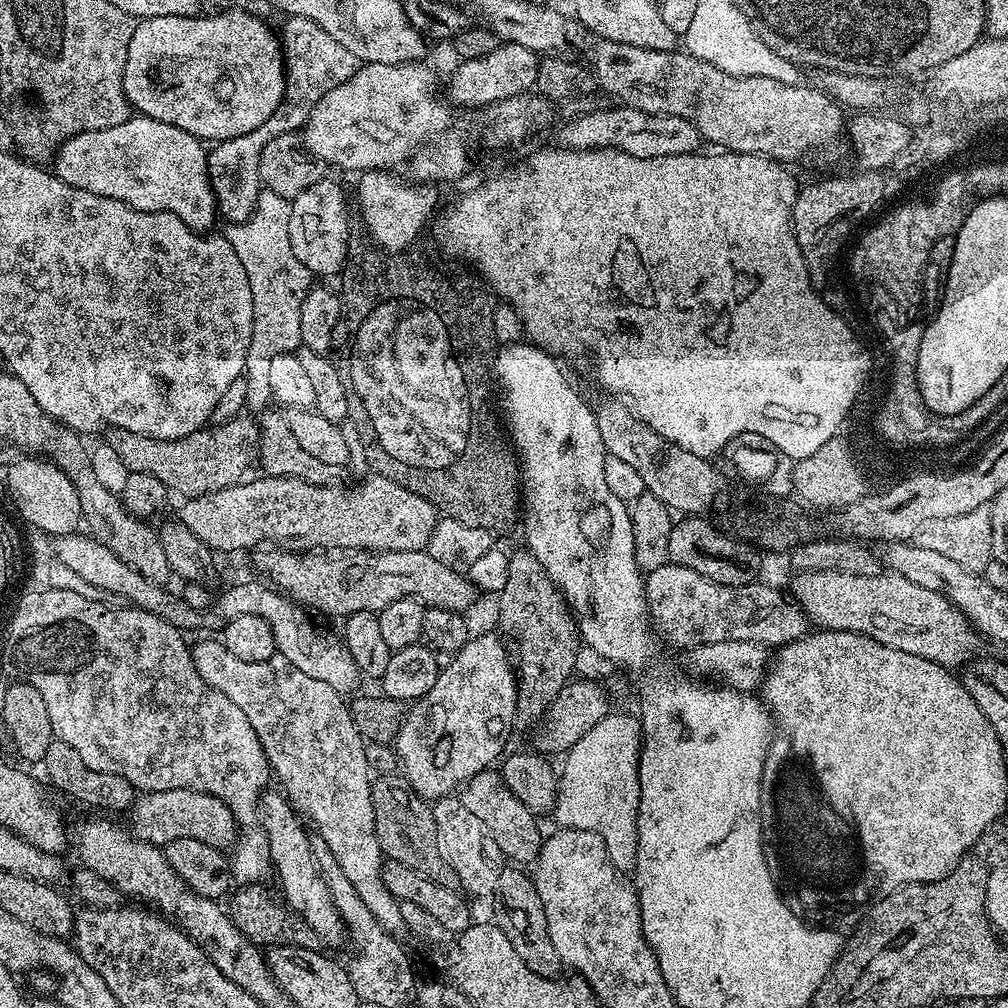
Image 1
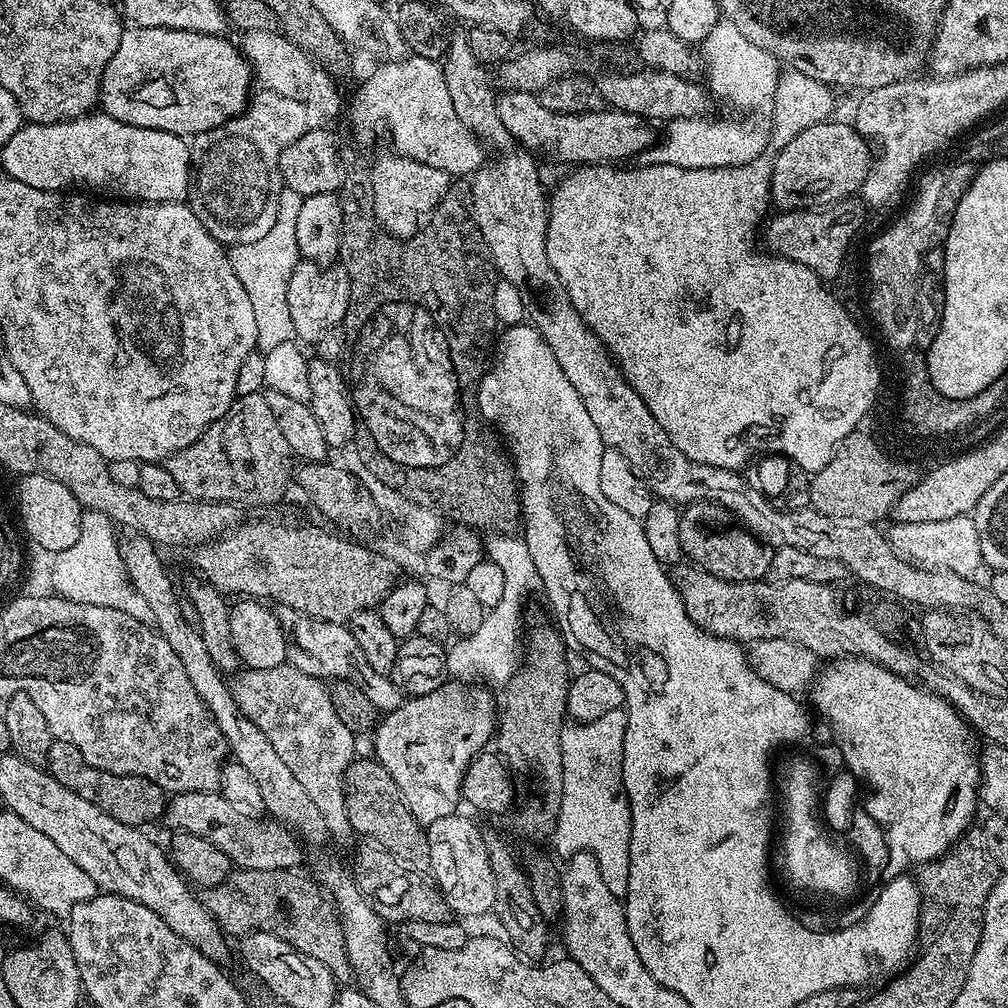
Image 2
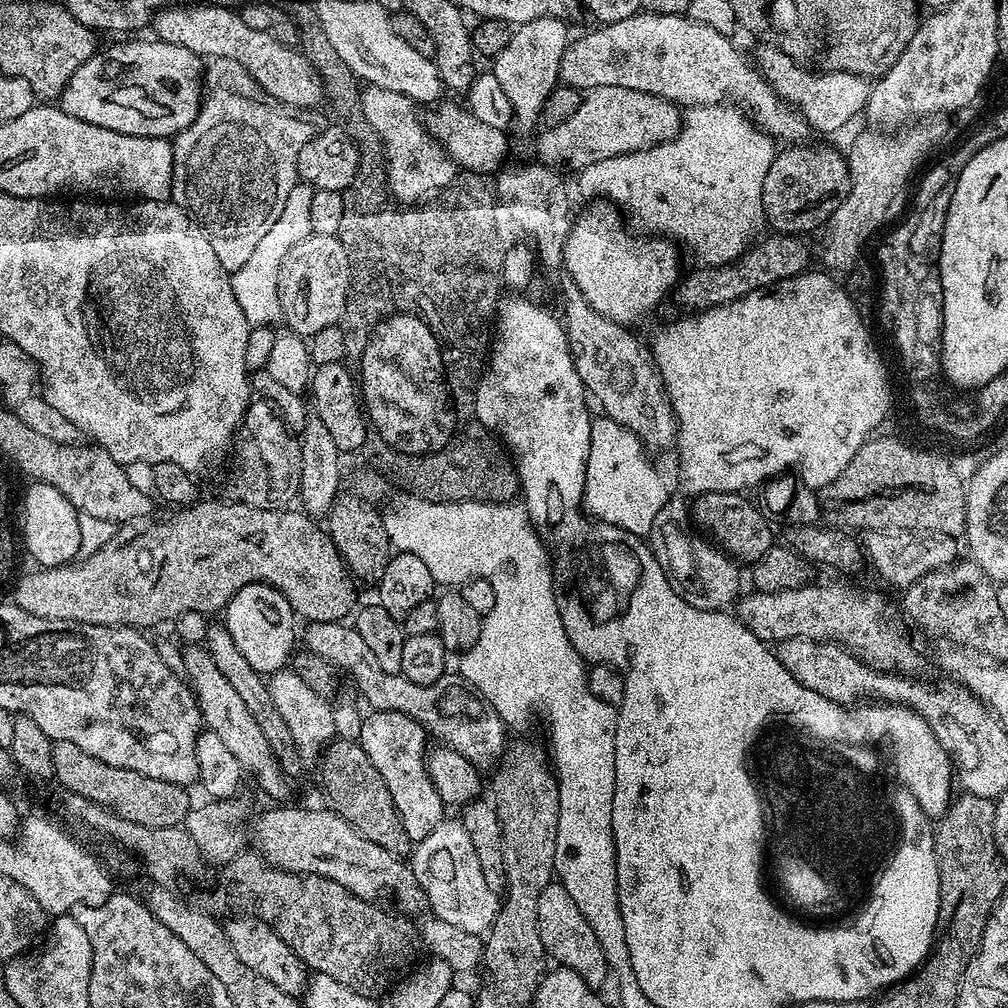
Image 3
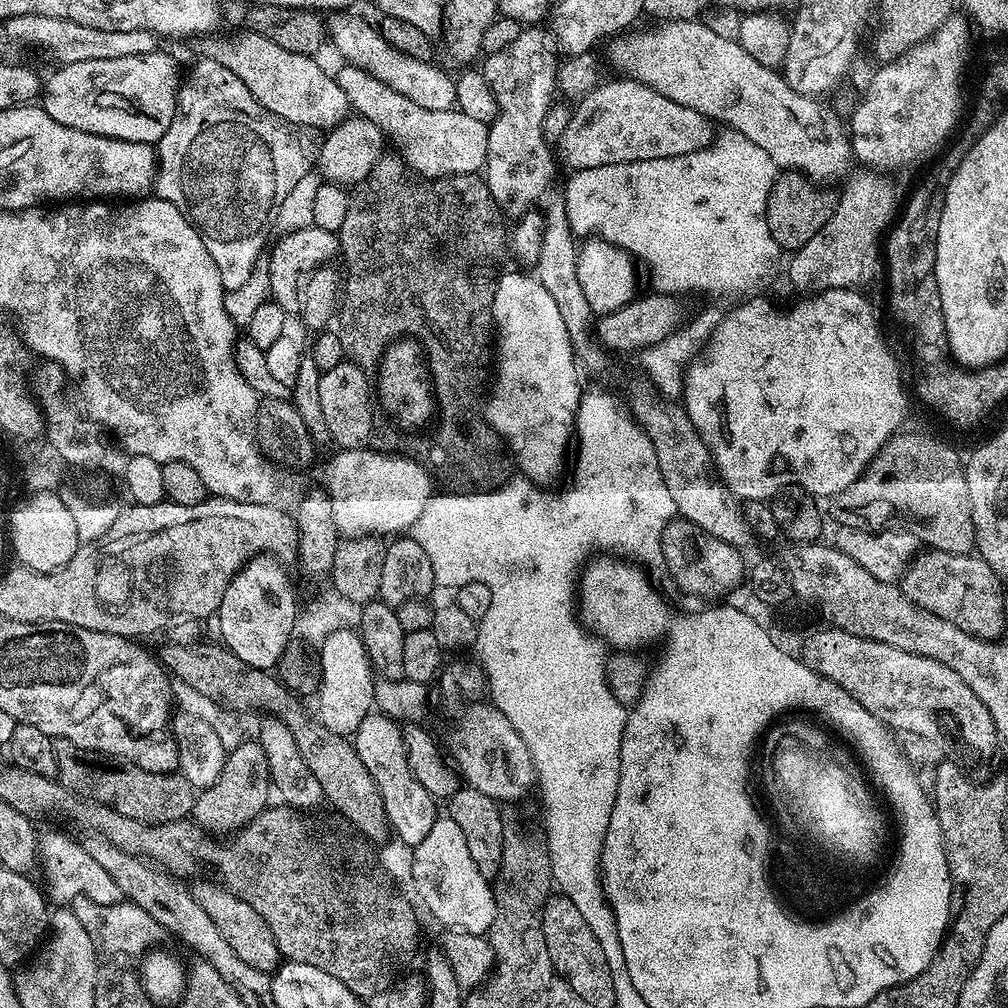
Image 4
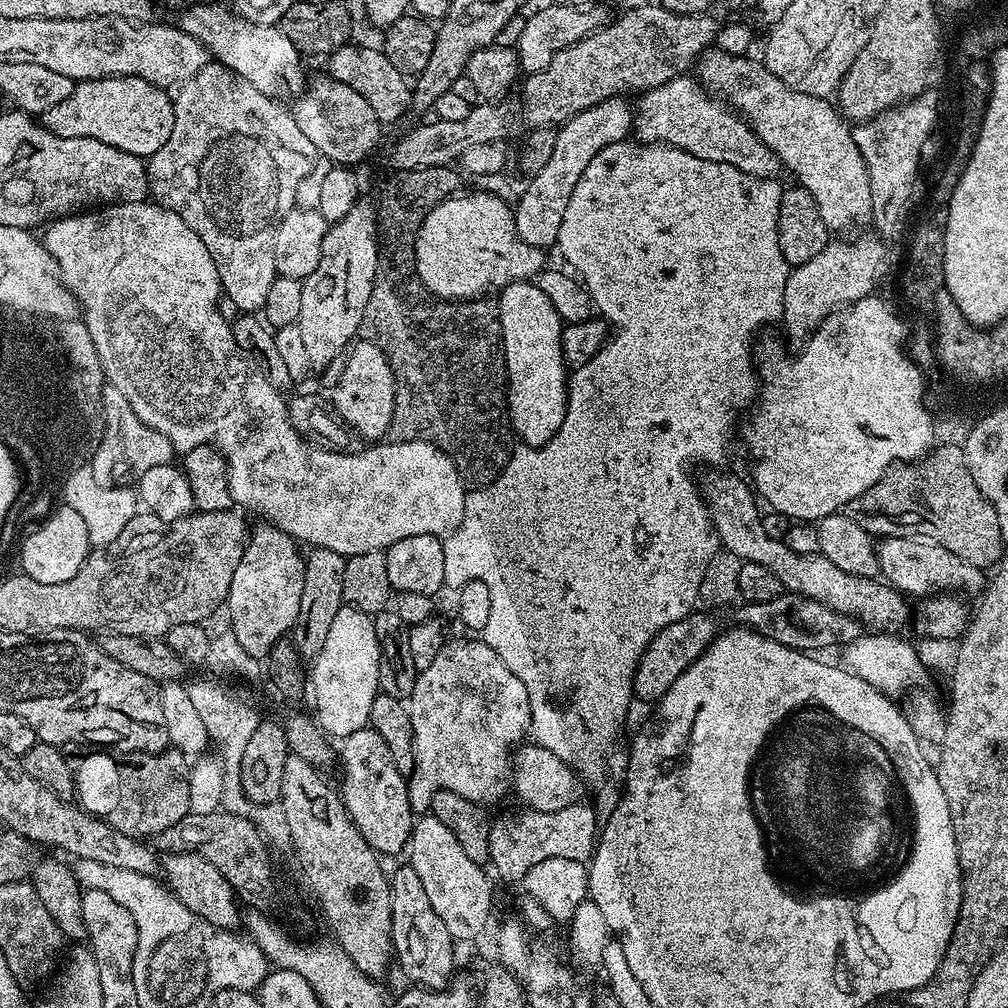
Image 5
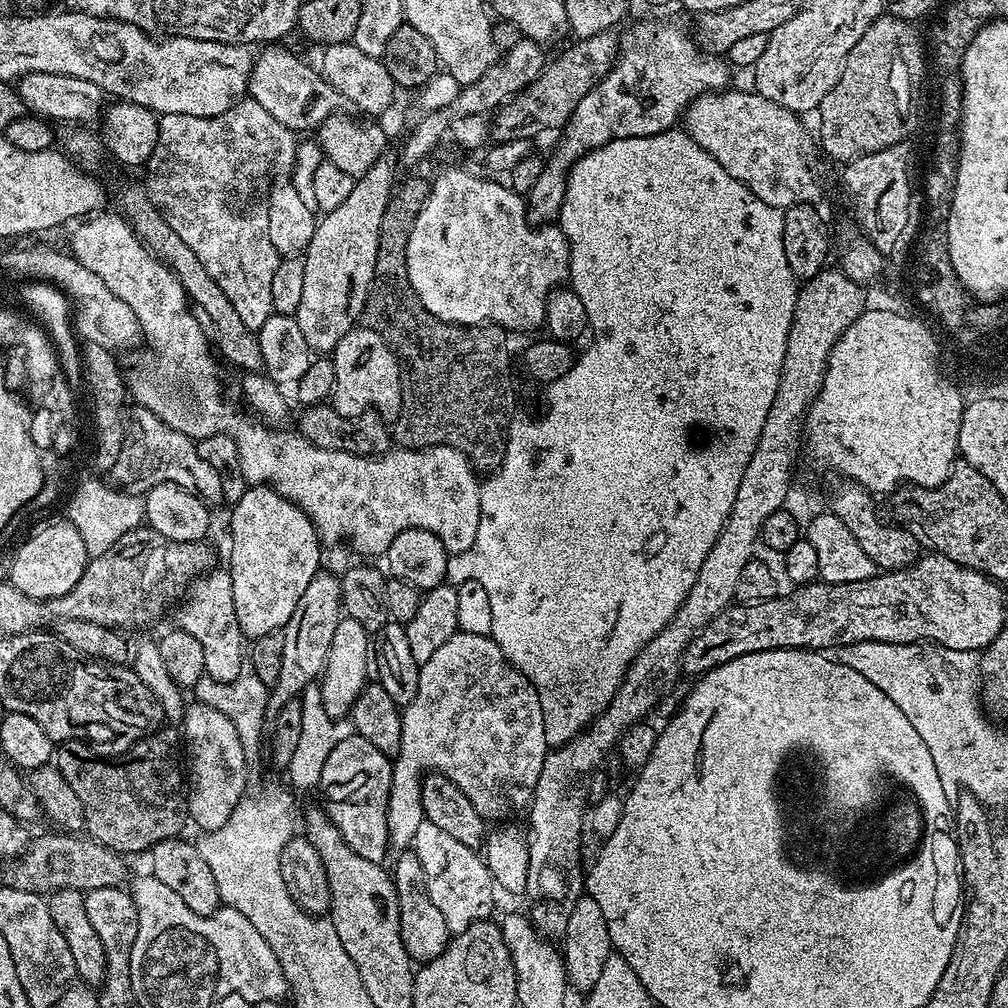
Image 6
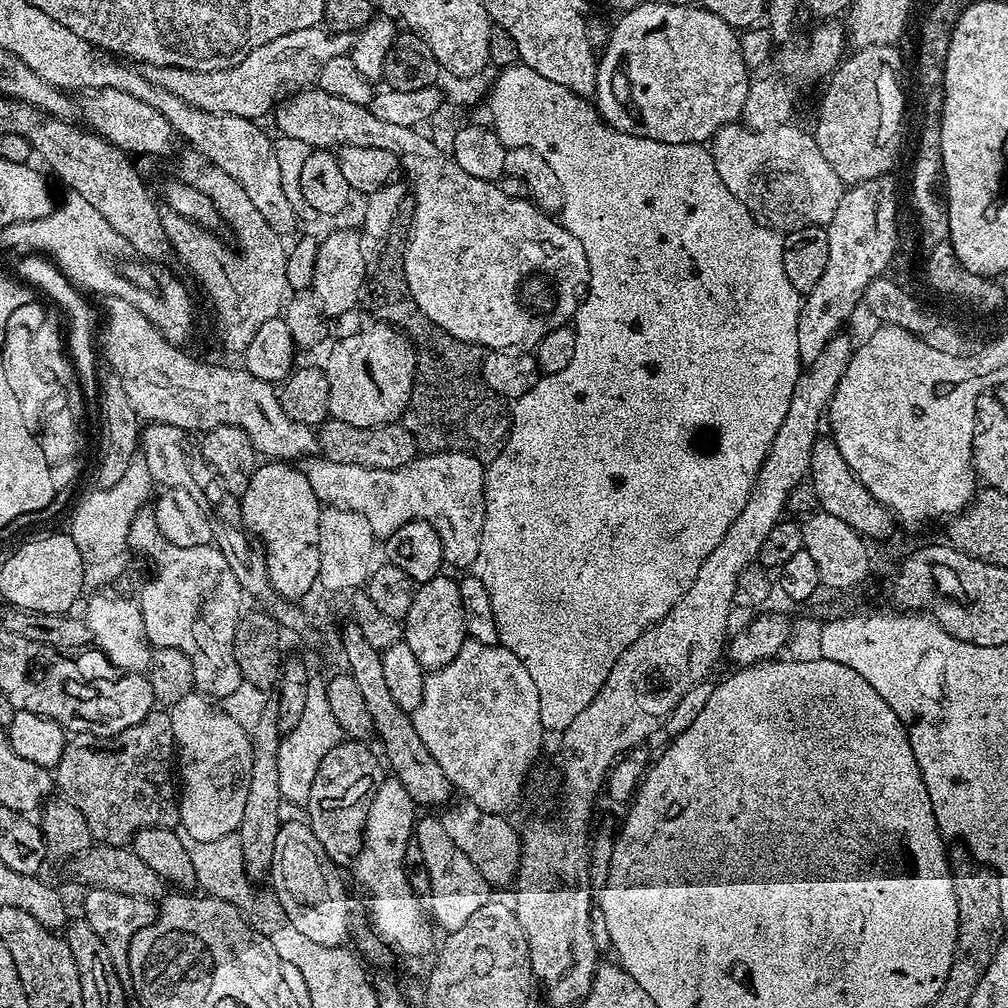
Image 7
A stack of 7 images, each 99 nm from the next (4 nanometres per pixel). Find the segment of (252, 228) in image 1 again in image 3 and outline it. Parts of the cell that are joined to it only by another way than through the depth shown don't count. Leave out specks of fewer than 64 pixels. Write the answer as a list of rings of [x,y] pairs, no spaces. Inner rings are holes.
[[[296,183],[294,190],[290,190],[290,195],[286,198],[286,206],[282,206],[282,214],[278,214],[278,222],[274,222],[274,226],[270,226],[270,230],[260,239],[258,246],[254,246],[254,254],[250,254],[247,262],[238,271],[231,273],[232,293],[238,300],[238,306],[242,306],[242,314],[246,314],[246,322],[252,328],[266,328],[275,325],[275,320],[281,319],[280,303],[278,302],[278,270],[282,270],[282,262],[286,258],[286,254],[290,250],[294,250],[294,246],[298,246],[298,242],[313,235],[310,226],[310,205],[314,202],[315,193],[316,189],[311,184]]]

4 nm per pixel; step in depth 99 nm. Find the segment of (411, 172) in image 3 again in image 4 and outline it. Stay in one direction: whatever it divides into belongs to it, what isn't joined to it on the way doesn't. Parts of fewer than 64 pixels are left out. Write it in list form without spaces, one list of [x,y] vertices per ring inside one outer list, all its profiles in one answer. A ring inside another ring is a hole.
[[[345,63],[344,68],[335,69],[338,86],[348,96],[349,105],[359,115],[372,120],[387,137],[401,140],[405,144],[402,159],[413,172],[426,177],[453,176],[454,174],[476,174],[487,162],[487,136],[489,125],[470,118],[459,110],[426,110],[418,102],[410,102],[406,94],[394,90],[354,64]]]

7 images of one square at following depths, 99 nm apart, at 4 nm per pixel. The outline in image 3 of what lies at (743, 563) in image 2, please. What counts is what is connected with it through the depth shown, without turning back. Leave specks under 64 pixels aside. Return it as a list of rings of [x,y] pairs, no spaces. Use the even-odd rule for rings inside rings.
[[[705,492],[697,495],[693,499],[696,501],[690,504],[690,520],[721,552],[737,562],[745,560],[745,565],[751,566],[772,549],[774,540],[772,528],[768,525],[769,517],[757,505],[756,509],[748,498],[739,492]]]

